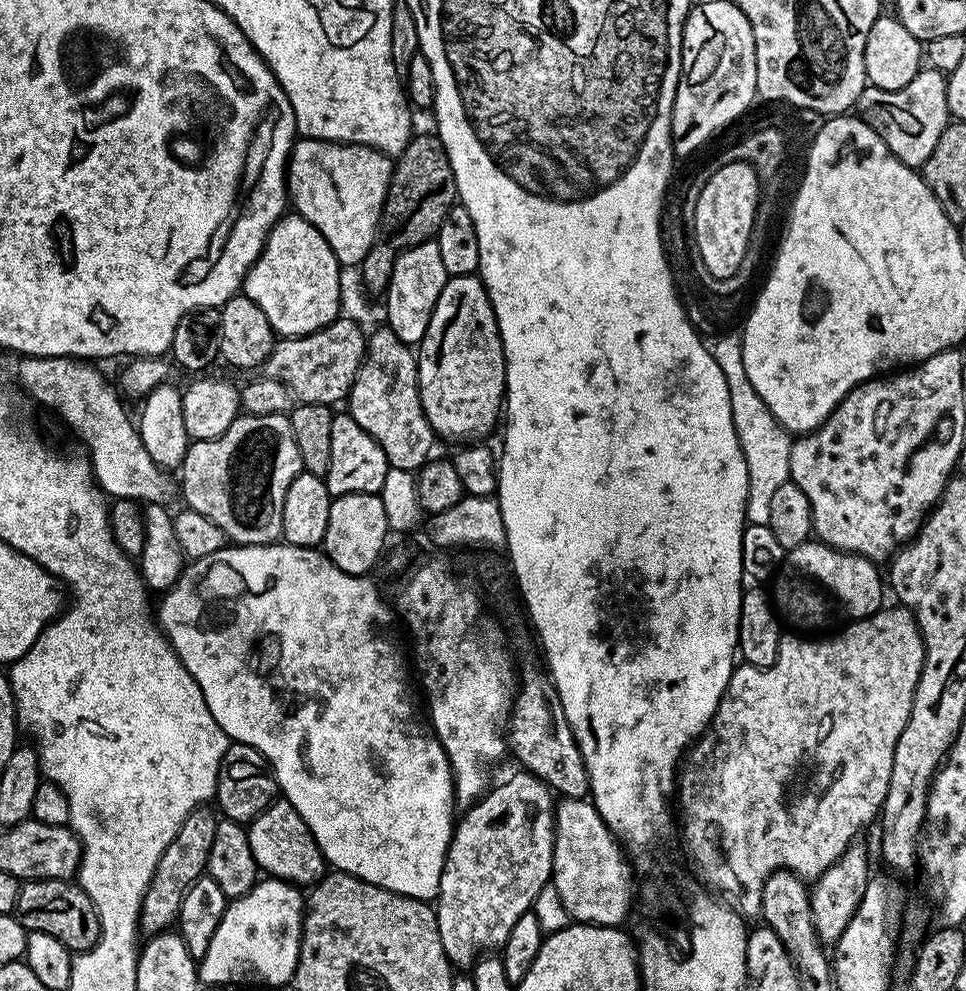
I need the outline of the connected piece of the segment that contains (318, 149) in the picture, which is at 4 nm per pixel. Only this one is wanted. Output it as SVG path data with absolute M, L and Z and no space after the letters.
M297 139L288 155L288 199L295 215L306 218L326 238L336 261L341 265L359 265L366 258L376 237L384 199L390 186L393 161L365 144L334 144L331 140Z

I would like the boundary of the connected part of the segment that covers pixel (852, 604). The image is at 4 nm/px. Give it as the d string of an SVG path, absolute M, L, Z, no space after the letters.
M809 542L798 546L791 549L786 556L786 572L789 572L792 577L789 578L788 584L780 588L779 607L781 609L784 607L798 623L805 624L808 628L828 624L831 620L844 620L840 622L865 620L868 616L873 616L875 612L881 611L885 603L883 600L884 592L886 596L886 584L882 579L881 569L879 572L876 568L879 567L866 557L858 556L854 552L839 552L837 548L831 548L829 544Z

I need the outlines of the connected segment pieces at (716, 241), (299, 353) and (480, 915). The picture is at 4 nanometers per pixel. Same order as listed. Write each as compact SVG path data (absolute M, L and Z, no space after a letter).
M741 160L723 165L710 175L702 186L694 211L691 213L692 230L696 233L698 254L706 262L706 269L716 279L730 278L742 266L754 226L755 212L762 197L762 178L750 165Z
M337 318L308 336L285 336L272 345L266 361L266 374L292 391L301 404L326 404L347 401L348 391L356 381L364 361L366 332L353 321Z
M516 770L509 780L484 793L464 817L454 824L448 856L440 879L440 889L434 901L438 934L442 934L442 946L448 961L464 970L476 963L481 954L503 949L510 930L522 914L530 911L534 898L552 879L552 855L554 854L554 793L547 784L532 773Z

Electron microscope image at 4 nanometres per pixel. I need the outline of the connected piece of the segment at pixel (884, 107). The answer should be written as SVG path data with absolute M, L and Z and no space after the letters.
M925 67L916 75L914 82L910 82L910 86L902 86L902 90L865 86L856 99L855 107L860 119L873 128L878 138L886 142L886 146L900 161L911 168L923 169L926 158L930 158L930 154L934 154L934 146L938 146L938 138L942 138L942 130L946 130L950 122L945 73Z

